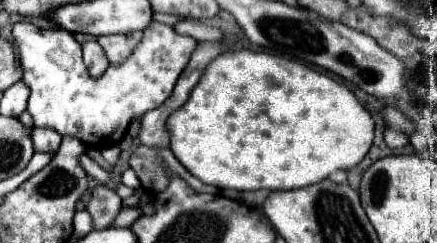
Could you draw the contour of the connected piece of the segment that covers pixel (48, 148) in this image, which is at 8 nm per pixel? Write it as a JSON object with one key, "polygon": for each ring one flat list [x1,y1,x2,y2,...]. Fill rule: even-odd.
{"polygon":[[32,128,32,142,36,152,56,152,60,146,62,136,48,128]]}

